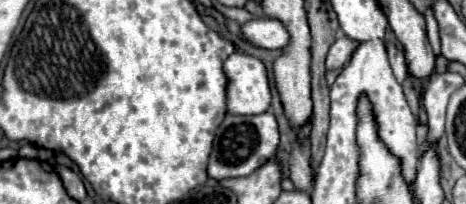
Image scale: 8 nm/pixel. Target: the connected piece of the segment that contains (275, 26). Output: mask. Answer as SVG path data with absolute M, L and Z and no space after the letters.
M272 18L252 20L242 26L242 32L254 46L260 48L276 50L276 48L286 48L290 44L290 32L286 24L280 20L272 20Z

